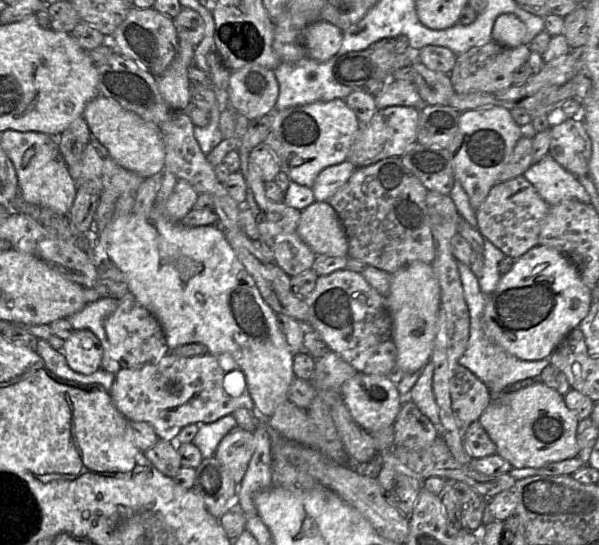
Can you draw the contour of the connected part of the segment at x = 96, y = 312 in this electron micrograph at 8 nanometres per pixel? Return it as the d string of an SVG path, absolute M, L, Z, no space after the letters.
M102 298L95 302L87 303L80 311L70 315L66 319L74 330L88 329L92 331L101 341L104 351L110 351L104 322L114 312L119 299Z

